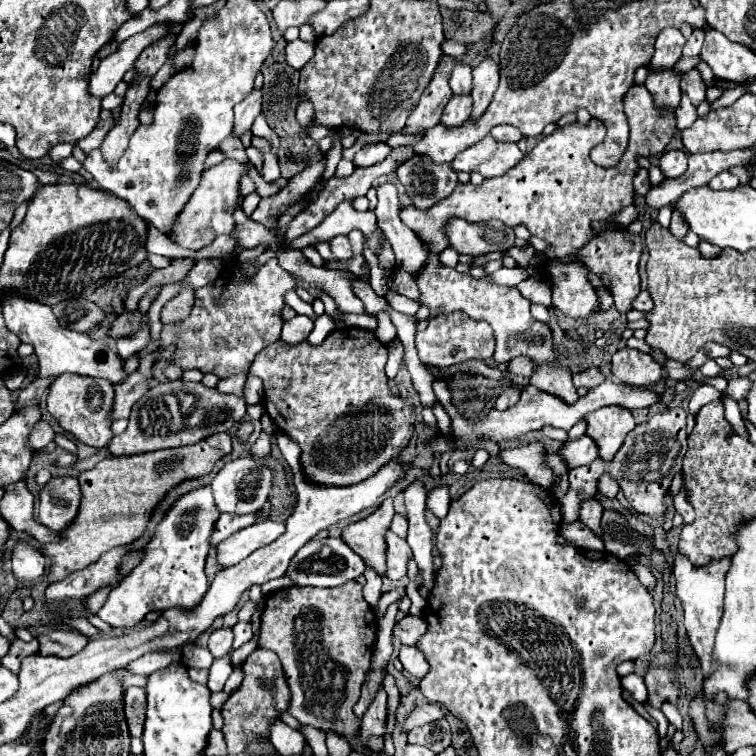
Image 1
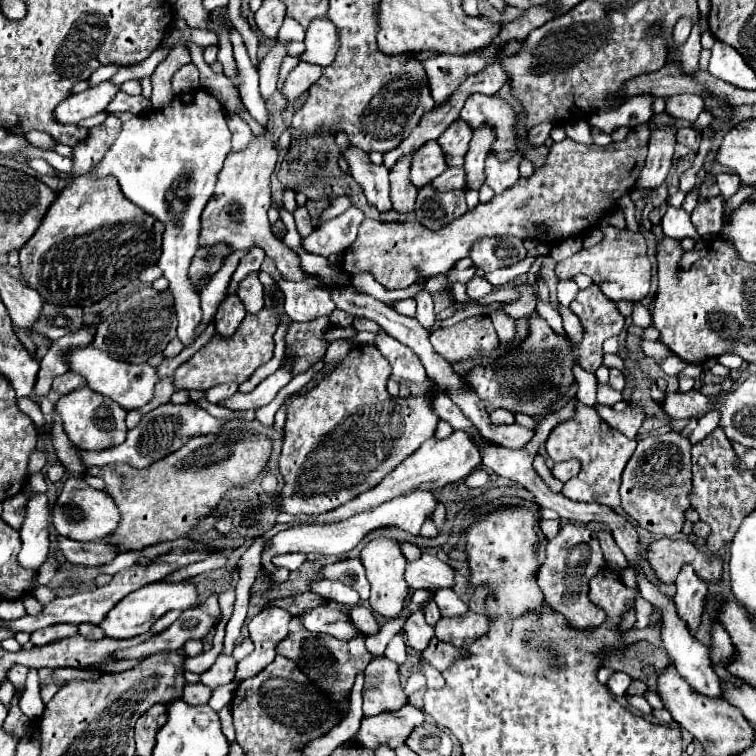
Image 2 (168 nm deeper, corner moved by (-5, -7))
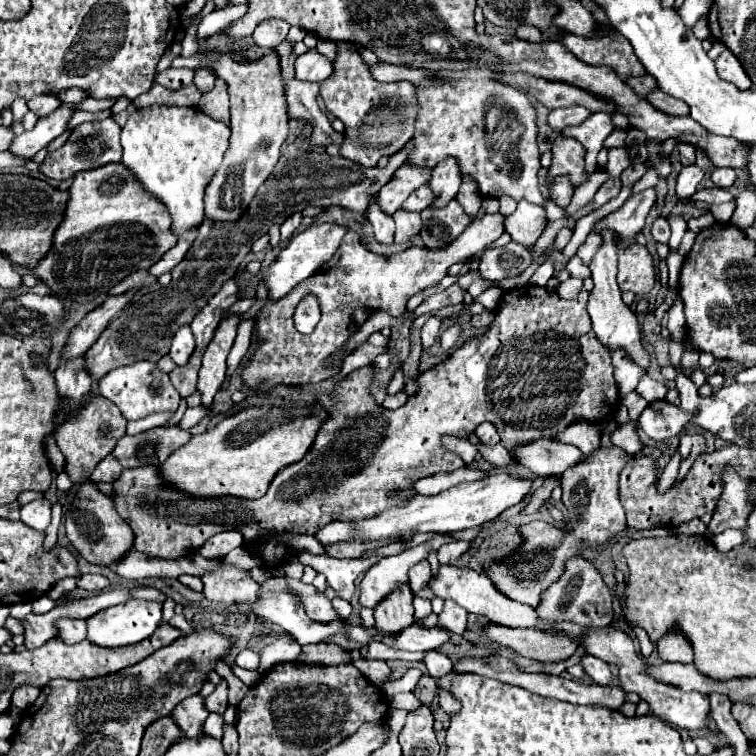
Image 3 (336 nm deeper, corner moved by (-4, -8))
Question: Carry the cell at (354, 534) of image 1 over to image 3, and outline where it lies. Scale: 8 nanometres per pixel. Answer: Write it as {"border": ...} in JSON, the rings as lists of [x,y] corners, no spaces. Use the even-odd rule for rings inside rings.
{"border":[[[406,583],[406,587],[398,587],[398,591],[394,591],[394,595],[386,595],[386,599],[382,599],[382,603],[378,603],[378,607],[374,609],[374,619],[376,619],[376,627],[386,631],[386,633],[398,633],[404,627],[412,625],[414,621],[414,607],[412,607],[412,591]]]}

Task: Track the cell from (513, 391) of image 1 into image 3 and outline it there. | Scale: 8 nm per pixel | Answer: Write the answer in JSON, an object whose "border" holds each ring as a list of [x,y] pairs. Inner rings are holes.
{"border":[[[482,423],[478,429],[476,429],[476,435],[480,437],[482,443],[488,443],[488,445],[494,445],[500,441],[500,435],[496,431],[496,427],[492,423]]]}

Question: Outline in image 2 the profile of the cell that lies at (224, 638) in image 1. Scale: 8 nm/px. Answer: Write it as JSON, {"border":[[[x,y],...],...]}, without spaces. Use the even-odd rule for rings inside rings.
{"border":[[[219,654],[217,662],[211,666],[211,670],[201,674],[201,682],[205,686],[209,686],[211,690],[215,690],[215,688],[219,688],[223,684],[229,684],[235,678],[235,666],[237,666],[237,662],[235,662],[233,656]]]}

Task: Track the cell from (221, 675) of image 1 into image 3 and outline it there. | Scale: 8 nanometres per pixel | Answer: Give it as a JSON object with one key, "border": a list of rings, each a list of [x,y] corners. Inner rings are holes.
{"border":[[[210,713],[206,723],[204,723],[204,731],[206,735],[210,737],[216,737],[216,739],[222,739],[222,723],[224,723],[224,717],[222,715],[214,715]]]}

